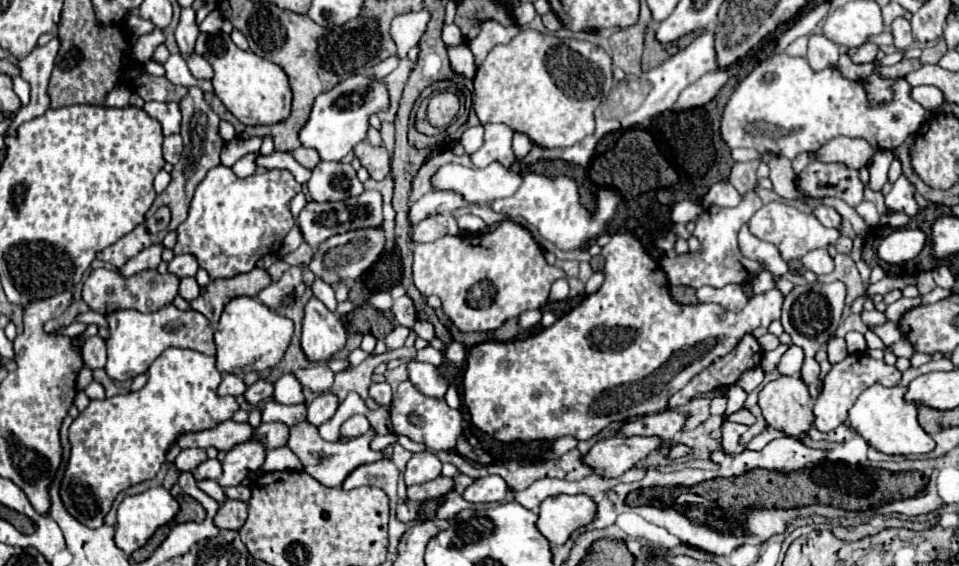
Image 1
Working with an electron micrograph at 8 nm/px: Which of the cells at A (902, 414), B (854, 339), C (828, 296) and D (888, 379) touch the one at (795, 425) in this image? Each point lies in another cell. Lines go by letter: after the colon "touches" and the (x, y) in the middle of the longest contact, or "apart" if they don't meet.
A: apart
B: apart
C: touches (807, 388)
D: touches (812, 413)

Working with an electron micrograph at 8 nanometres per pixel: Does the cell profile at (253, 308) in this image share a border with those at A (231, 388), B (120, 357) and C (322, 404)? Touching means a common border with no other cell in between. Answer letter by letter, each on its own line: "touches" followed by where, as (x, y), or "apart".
A: touches (233, 373)
B: touches (214, 340)
C: apart

